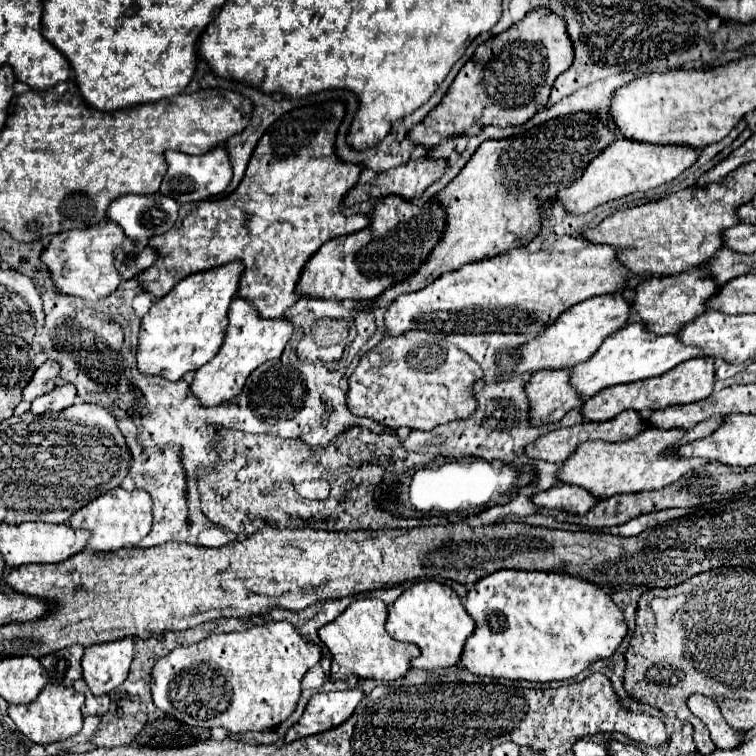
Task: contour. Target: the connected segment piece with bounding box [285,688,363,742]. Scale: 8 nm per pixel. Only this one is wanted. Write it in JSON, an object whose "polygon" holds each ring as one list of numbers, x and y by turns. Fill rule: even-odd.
{"polygon":[[361,688,313,694,299,722,295,722,287,730,285,742,293,742,293,740,319,734,319,732,339,726,343,720,347,720,355,712,361,698,363,698]]}

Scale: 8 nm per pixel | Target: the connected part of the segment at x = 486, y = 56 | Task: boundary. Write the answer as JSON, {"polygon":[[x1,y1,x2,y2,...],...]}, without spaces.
{"polygon":[[537,8,529,12,521,22,507,28,505,32,497,34,497,38,489,38,483,44,477,46,471,60,459,70,453,84,445,92,443,100,425,116,419,124,415,124,407,138,413,144,421,144,423,148,433,148,443,138,465,134,473,124,479,126,497,126,497,128,509,128,509,126,521,126,527,120,531,120,541,108,545,108,549,100,549,92,553,88,553,82,559,74,563,74,569,64,573,62,573,44,569,44,569,36,565,32,565,22,559,16,553,16,547,8]]}

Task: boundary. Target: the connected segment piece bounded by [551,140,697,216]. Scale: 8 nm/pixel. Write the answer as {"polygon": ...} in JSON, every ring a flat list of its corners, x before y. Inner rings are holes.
{"polygon":[[617,140,603,148,583,170,583,174,567,188,559,190,551,202,559,202,567,214,579,216,593,208,629,196,633,192,647,192,665,182,675,180,683,170,687,170,697,160,697,154,689,148,669,148,655,144,633,144,631,140]]}

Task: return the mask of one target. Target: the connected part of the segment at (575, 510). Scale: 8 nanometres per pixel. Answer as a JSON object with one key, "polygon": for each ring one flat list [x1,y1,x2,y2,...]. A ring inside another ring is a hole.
{"polygon":[[559,484,557,488,551,488,549,492,539,492,533,502,541,508,549,510,565,510,571,514,585,514,591,510,599,498,587,492,585,488,577,488,573,484]]}

